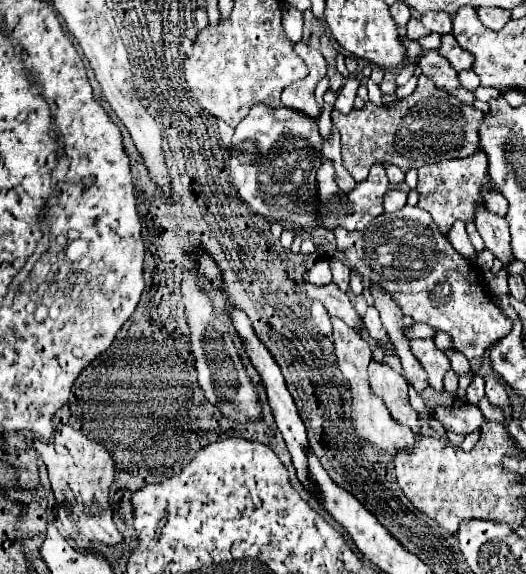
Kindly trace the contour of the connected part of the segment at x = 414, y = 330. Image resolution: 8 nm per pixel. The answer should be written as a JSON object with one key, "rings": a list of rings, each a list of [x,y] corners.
{"rings":[[[414,323],[410,327],[404,327],[404,335],[408,339],[414,339],[414,337],[434,337],[436,329],[432,329],[430,325],[424,325],[424,323]]]}

